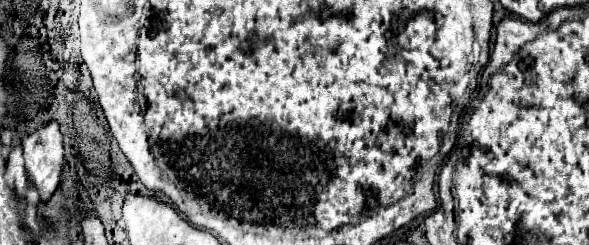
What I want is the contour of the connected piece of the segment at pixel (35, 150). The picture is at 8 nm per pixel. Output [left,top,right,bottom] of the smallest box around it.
[22,120,64,200]

